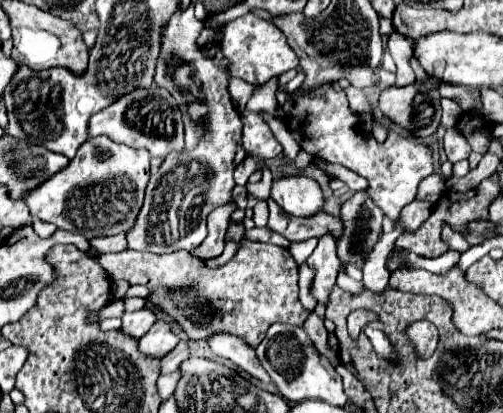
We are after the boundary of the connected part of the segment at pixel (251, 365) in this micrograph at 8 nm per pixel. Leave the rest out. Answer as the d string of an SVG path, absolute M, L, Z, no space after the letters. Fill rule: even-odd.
M219 332L219 334L209 336L207 342L209 342L209 348L213 350L213 354L235 362L241 370L245 370L245 372L249 372L251 376L259 378L263 384L269 384L269 382L271 382L269 374L261 368L261 362L259 362L259 358L257 358L255 350L253 350L245 340L233 336L233 334Z

